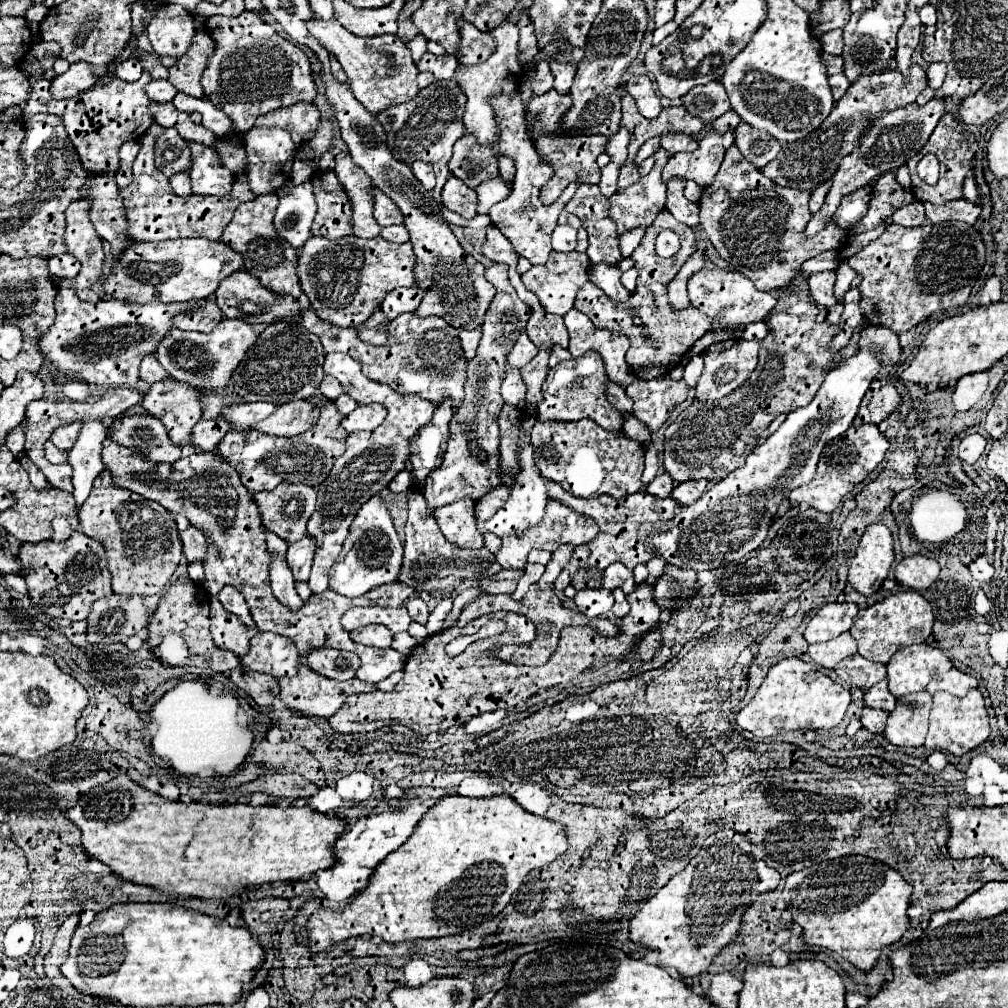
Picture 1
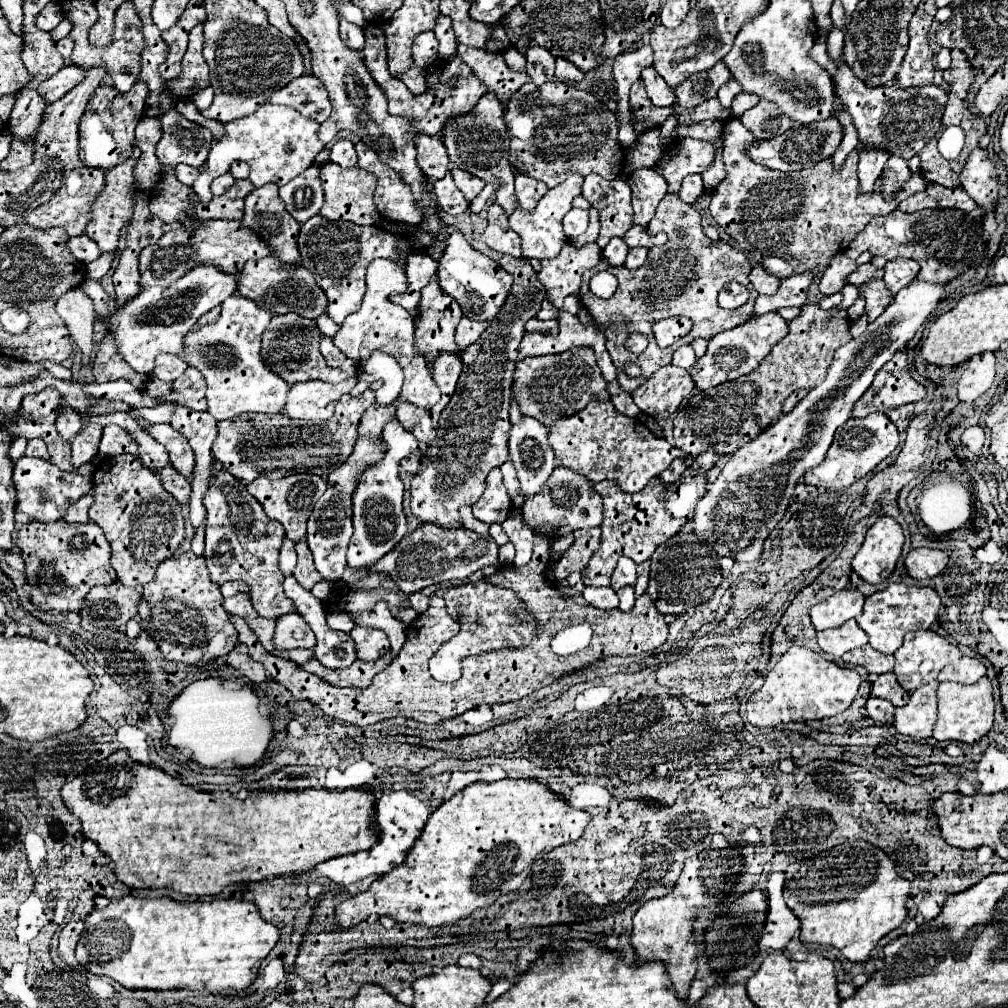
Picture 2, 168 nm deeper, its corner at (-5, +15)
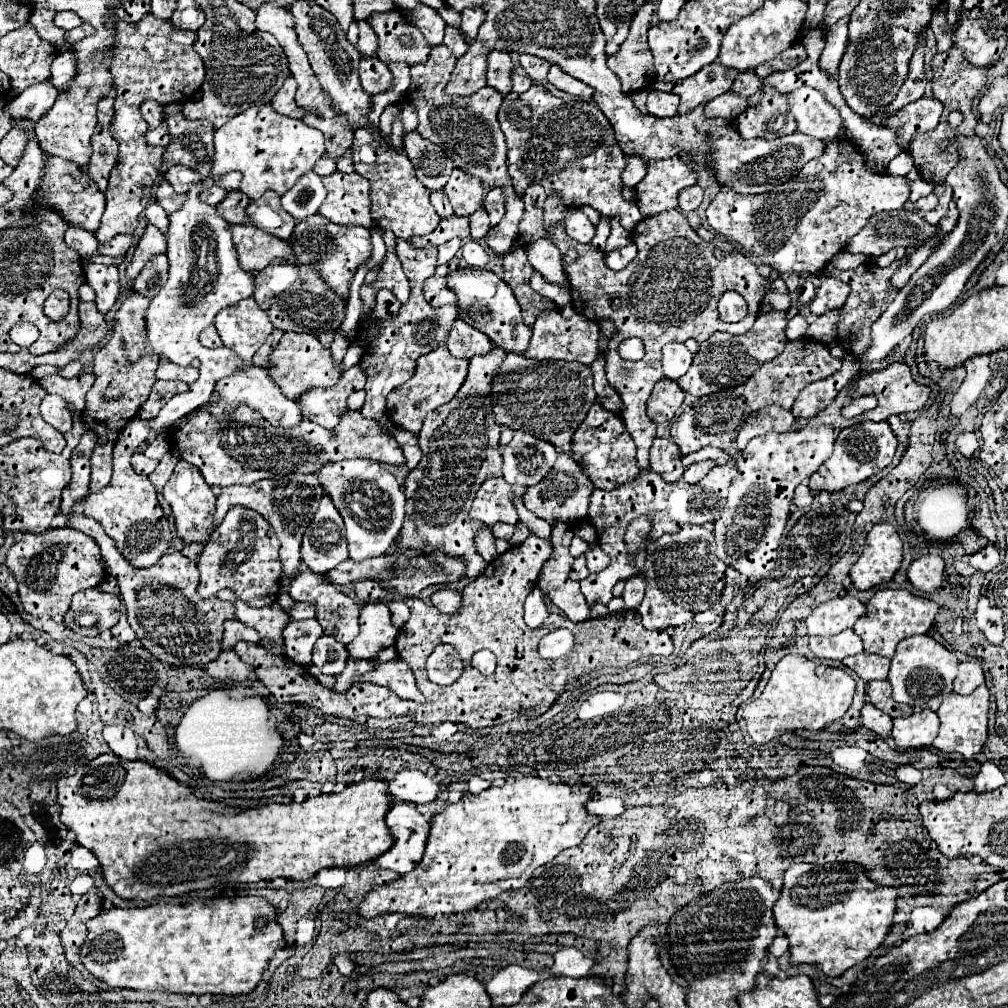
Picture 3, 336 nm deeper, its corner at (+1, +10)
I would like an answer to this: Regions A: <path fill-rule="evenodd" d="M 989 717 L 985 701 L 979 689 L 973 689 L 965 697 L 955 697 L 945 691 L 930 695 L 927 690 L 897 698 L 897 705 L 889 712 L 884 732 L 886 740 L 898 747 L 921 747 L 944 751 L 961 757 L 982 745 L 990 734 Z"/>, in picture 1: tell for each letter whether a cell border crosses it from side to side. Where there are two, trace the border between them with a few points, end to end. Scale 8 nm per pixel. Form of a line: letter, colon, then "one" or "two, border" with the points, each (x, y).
A: two, border (932, 696), (928, 720), (924, 744)

